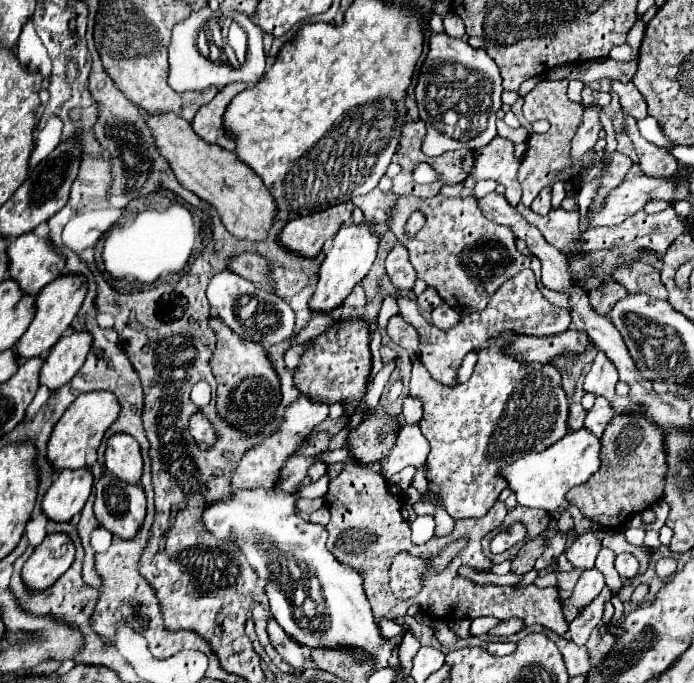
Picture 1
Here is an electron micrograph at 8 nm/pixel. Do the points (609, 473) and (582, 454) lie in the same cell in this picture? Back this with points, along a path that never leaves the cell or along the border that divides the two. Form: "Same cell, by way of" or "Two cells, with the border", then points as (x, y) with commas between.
Two cells, with the border (600, 436), (602, 443), (601, 469), (597, 471), (596, 475), (593, 475), (592, 479), (589, 479), (589, 481), (581, 486), (573, 487), (568, 493)

